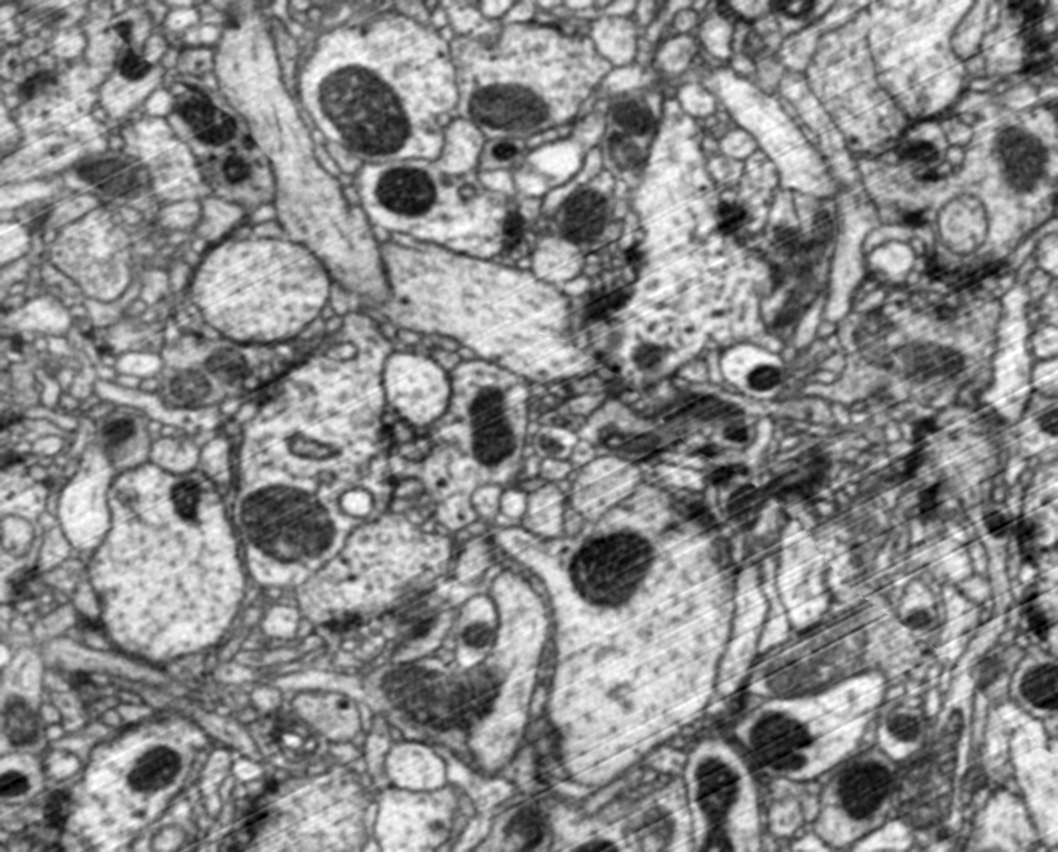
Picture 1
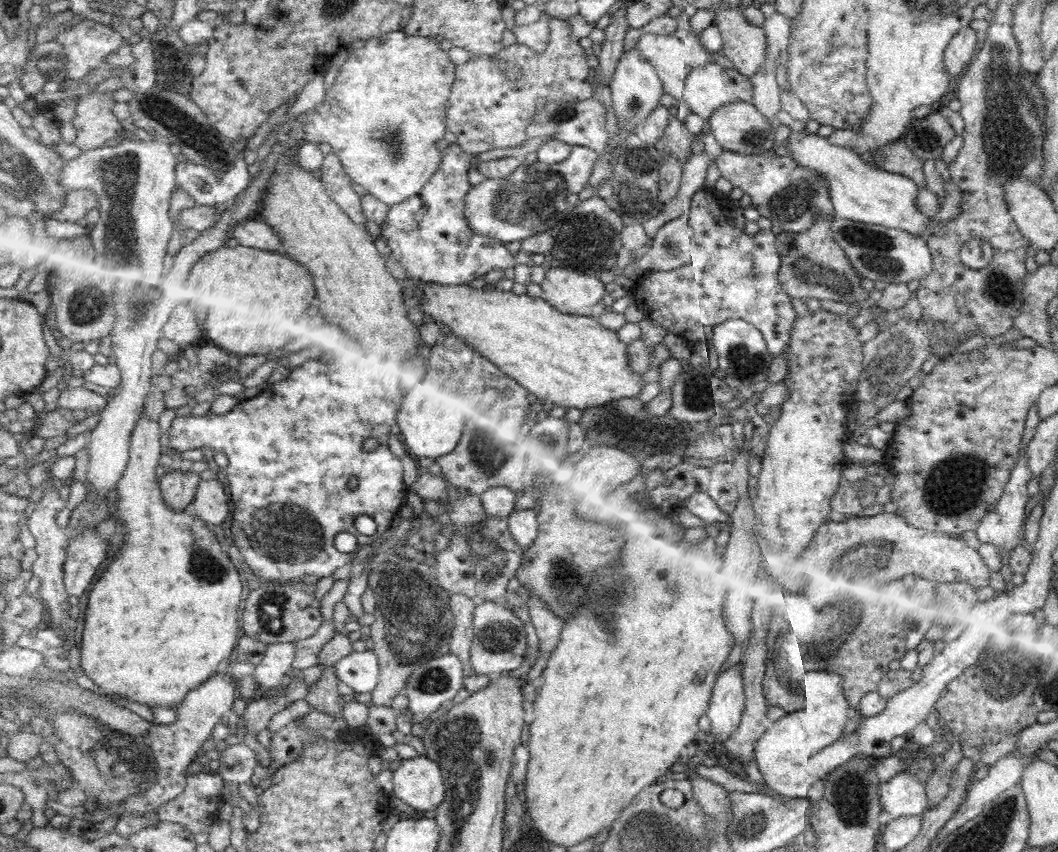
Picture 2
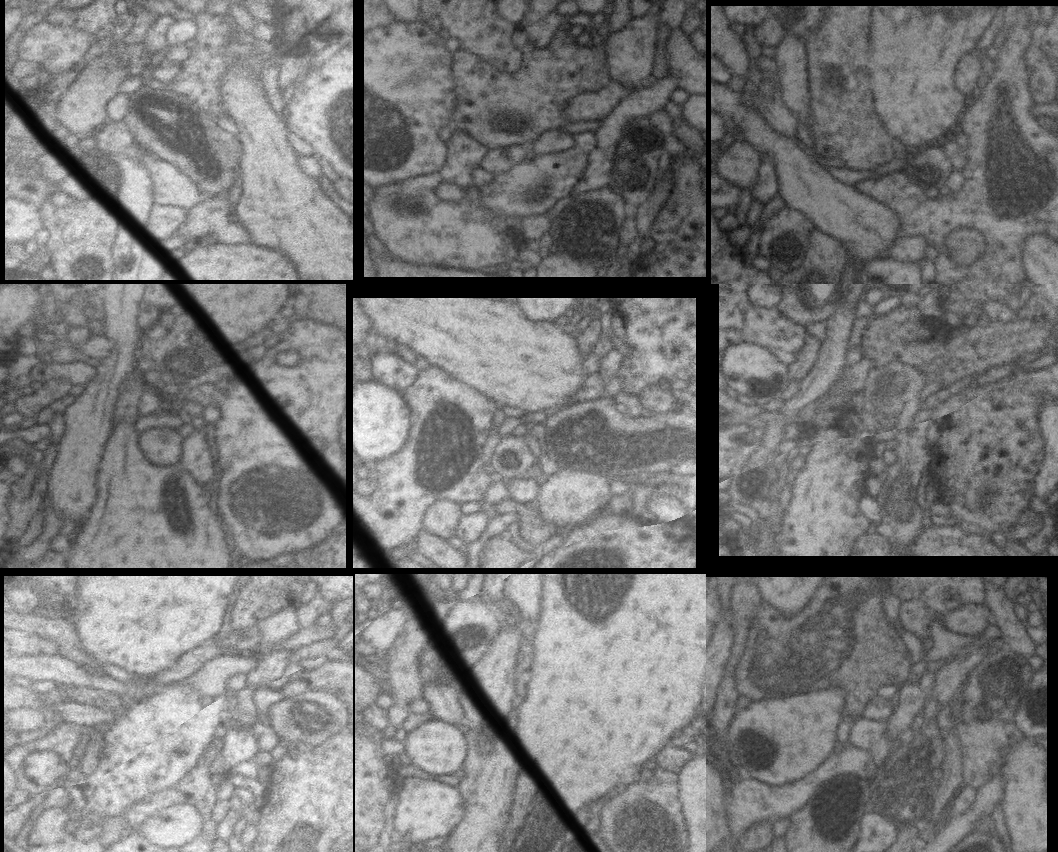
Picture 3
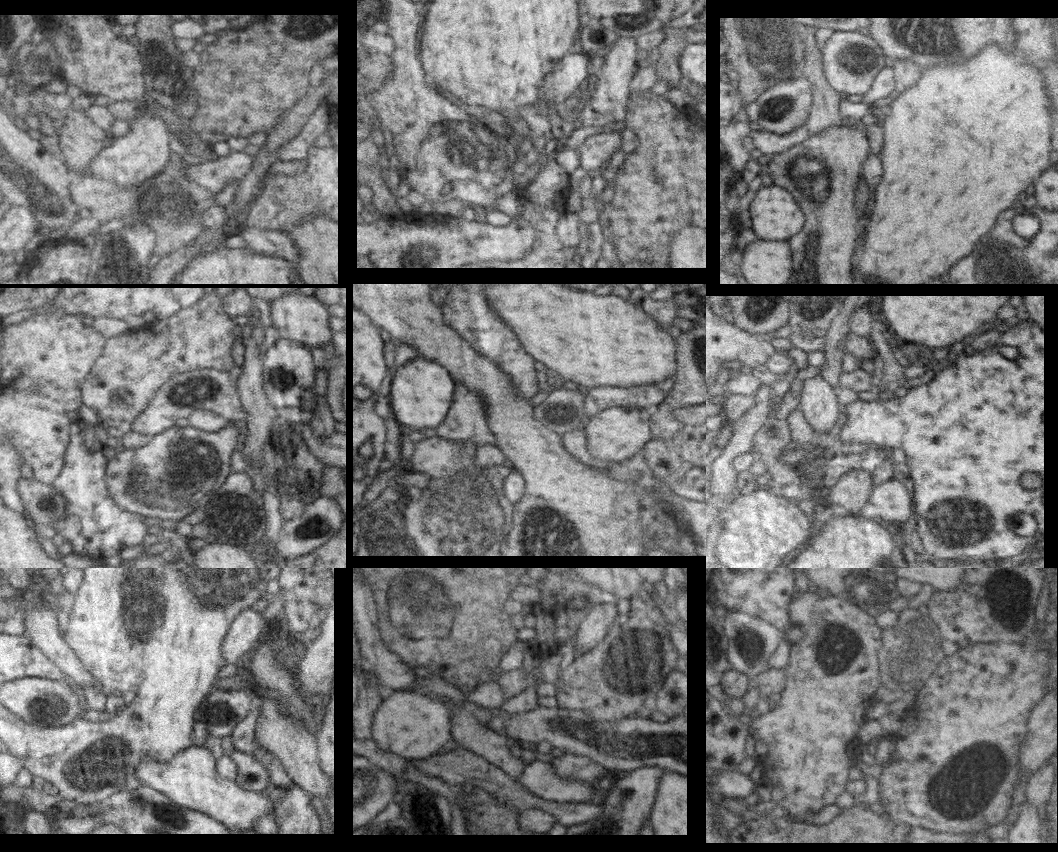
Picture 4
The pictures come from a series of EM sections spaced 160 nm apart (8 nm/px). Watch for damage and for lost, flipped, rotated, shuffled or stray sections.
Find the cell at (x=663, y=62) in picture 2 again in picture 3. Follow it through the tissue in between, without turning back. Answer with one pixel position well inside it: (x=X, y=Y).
(x=864, y=226)

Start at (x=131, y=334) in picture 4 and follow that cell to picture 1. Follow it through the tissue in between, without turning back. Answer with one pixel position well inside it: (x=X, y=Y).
(x=535, y=78)

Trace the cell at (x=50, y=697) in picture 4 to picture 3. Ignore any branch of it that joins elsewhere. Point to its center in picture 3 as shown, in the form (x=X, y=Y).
(x=738, y=163)

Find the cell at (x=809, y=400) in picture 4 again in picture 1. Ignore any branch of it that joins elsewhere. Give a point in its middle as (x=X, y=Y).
(x=170, y=581)

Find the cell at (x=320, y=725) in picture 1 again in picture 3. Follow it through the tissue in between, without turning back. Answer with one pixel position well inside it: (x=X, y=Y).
(x=348, y=679)

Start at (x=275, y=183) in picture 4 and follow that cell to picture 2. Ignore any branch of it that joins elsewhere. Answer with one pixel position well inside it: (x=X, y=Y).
(x=336, y=179)

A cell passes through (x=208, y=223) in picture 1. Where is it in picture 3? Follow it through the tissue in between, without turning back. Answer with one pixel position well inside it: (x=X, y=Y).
(x=215, y=217)

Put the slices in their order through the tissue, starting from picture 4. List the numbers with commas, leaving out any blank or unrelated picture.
4, 2, 3, 1

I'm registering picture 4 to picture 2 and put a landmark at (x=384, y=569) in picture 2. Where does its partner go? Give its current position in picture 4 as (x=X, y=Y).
(x=371, y=533)

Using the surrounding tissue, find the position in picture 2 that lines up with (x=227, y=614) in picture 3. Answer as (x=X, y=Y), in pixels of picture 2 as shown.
(x=236, y=635)

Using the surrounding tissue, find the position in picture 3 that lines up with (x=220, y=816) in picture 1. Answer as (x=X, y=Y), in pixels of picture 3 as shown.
(x=230, y=804)

